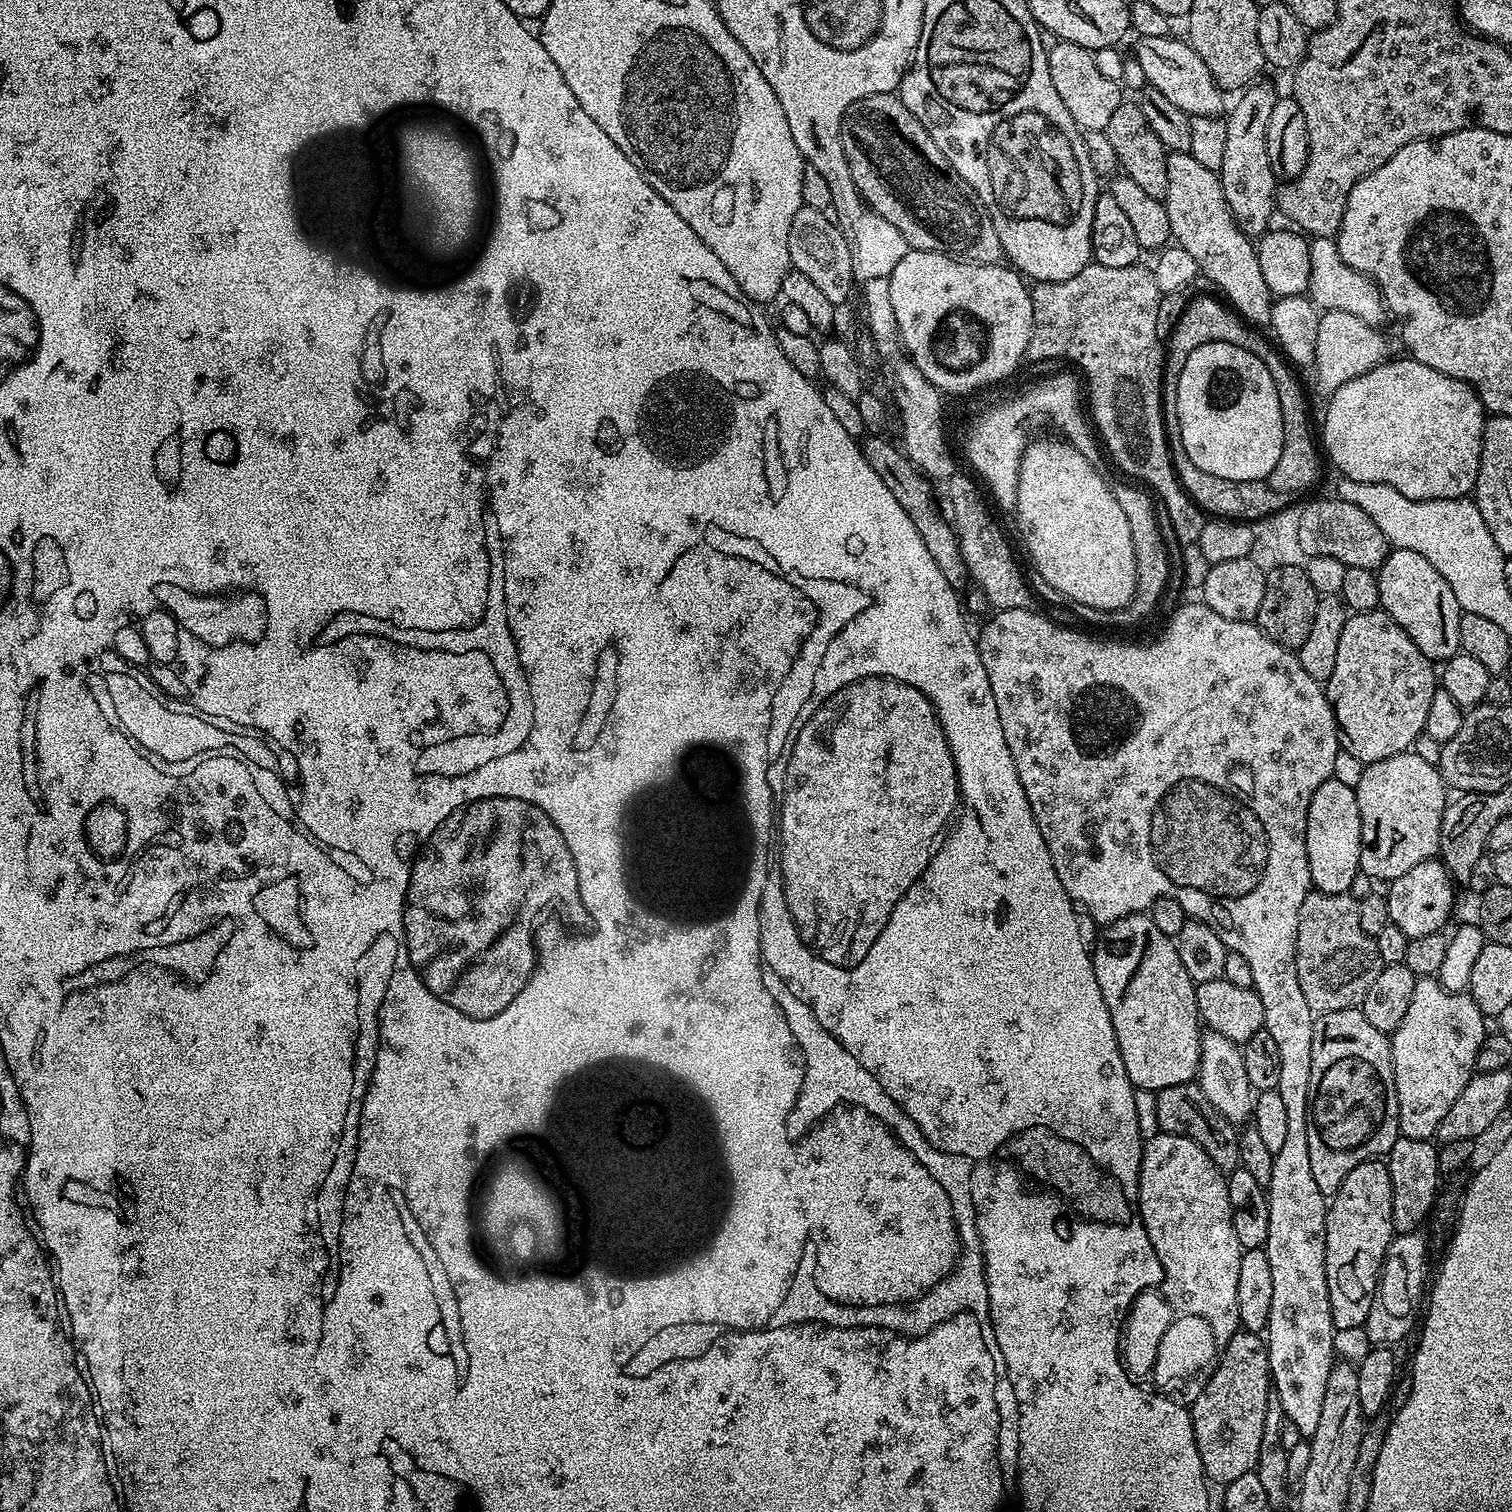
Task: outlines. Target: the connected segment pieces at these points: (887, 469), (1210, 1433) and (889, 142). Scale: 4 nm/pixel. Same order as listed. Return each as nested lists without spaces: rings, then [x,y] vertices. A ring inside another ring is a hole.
[[[878,434],[867,435],[861,441],[861,452],[874,474],[877,474],[878,478],[885,483],[886,490],[893,494],[906,514],[910,515],[910,520],[914,522],[918,534],[921,535],[926,545],[926,550],[933,555],[934,562],[937,563],[938,570],[945,575],[946,582],[949,582],[951,588],[957,592],[963,591],[963,587],[965,585],[967,587],[970,582],[968,567],[965,566],[965,560],[960,554],[955,529],[940,512],[931,481],[923,473],[917,471],[910,463],[908,456],[897,445],[895,447],[884,439],[886,438]]]
[[[1247,1330],[1235,1332],[1219,1353],[1210,1375],[1205,1379],[1204,1389],[1190,1404],[1198,1454],[1202,1458],[1204,1475],[1213,1485],[1229,1484],[1234,1482],[1234,1478],[1242,1478],[1242,1474],[1255,1469],[1262,1446],[1262,1426],[1266,1426],[1266,1418],[1270,1414],[1268,1397],[1273,1395],[1273,1392],[1265,1337],[1261,1333],[1259,1336],[1258,1333]]]
[[[883,92],[854,102],[848,107],[848,112],[844,115],[844,125],[840,127],[840,137],[844,147],[844,157],[850,162],[850,174],[854,174],[854,186],[858,186],[860,197],[877,216],[886,218],[886,222],[890,222],[890,226],[898,229],[902,238],[906,238],[909,249],[917,252],[941,252],[944,256],[951,256],[969,264],[998,264],[1005,259],[1002,242],[998,238],[998,230],[994,230],[994,222],[985,210],[984,203],[981,202],[978,194],[971,186],[960,177],[958,170],[954,170],[954,166],[950,166],[946,154],[942,154],[942,150],[938,150],[934,138],[930,138],[930,134],[922,126],[922,122],[918,122],[918,118],[914,118],[914,114],[910,114],[910,110],[906,110],[906,106],[900,101],[899,95]]]

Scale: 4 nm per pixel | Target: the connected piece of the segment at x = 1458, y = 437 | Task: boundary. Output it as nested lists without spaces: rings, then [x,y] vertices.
[[[1392,358],[1378,365],[1369,372],[1338,386],[1335,392],[1327,397],[1328,409],[1324,412],[1324,436],[1322,432],[1322,448],[1332,459],[1332,464],[1341,473],[1343,479],[1354,482],[1378,482],[1386,486],[1394,486],[1398,494],[1406,494],[1411,500],[1459,500],[1467,497],[1475,489],[1478,470],[1480,469],[1480,455],[1482,454],[1482,438],[1484,437],[1484,422],[1486,409],[1480,401],[1480,395],[1476,393],[1472,385],[1462,382],[1458,378],[1450,378],[1430,366],[1411,358],[1397,360]]]

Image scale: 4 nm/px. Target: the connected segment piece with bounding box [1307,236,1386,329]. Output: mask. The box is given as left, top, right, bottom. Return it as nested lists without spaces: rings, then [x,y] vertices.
[[[1330,236],[1315,237],[1309,243],[1310,250],[1310,282],[1307,295],[1313,304],[1324,312],[1341,311],[1354,314],[1366,325],[1379,329],[1386,320],[1384,300],[1380,297],[1380,289],[1376,283],[1365,276],[1364,273],[1351,268],[1346,262],[1342,262],[1342,254],[1338,254],[1338,246],[1335,239]]]

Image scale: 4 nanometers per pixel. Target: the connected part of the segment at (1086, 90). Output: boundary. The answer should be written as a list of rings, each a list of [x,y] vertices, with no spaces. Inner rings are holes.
[[[1056,40],[1053,45],[1048,48],[1050,82],[1054,90],[1058,90],[1062,106],[1066,106],[1070,118],[1074,118],[1074,122],[1084,132],[1104,131],[1106,126],[1110,126],[1110,117],[1114,114],[1114,110],[1118,110],[1122,102],[1121,85],[1099,72],[1093,49],[1065,40]]]

